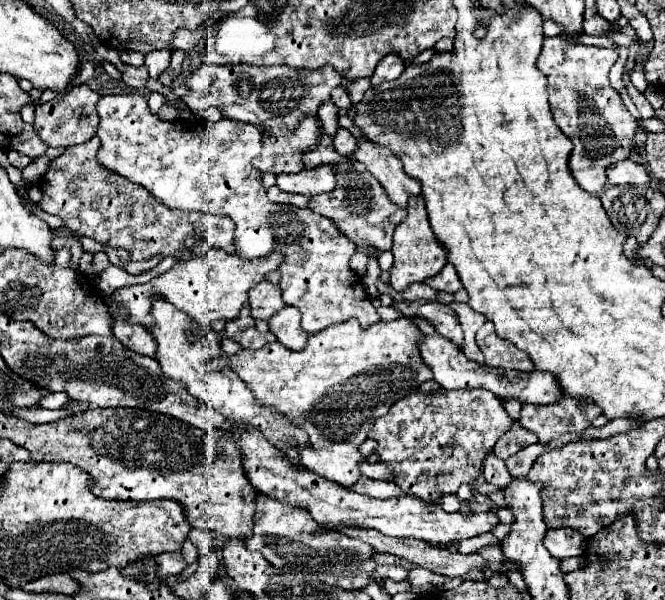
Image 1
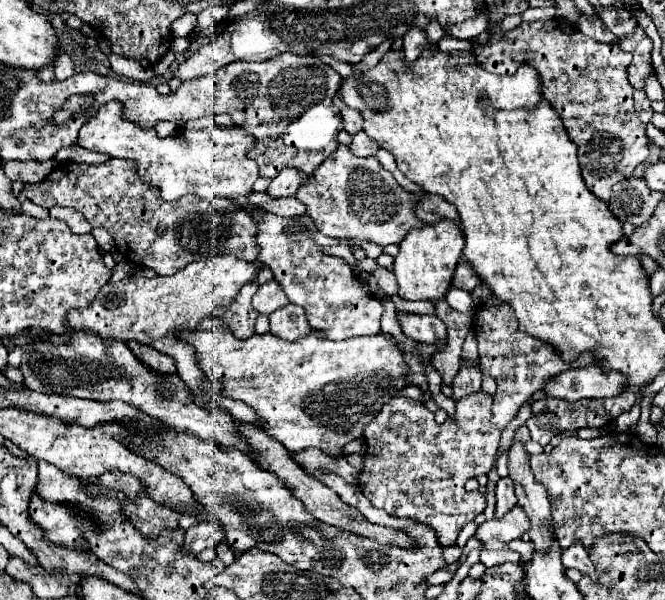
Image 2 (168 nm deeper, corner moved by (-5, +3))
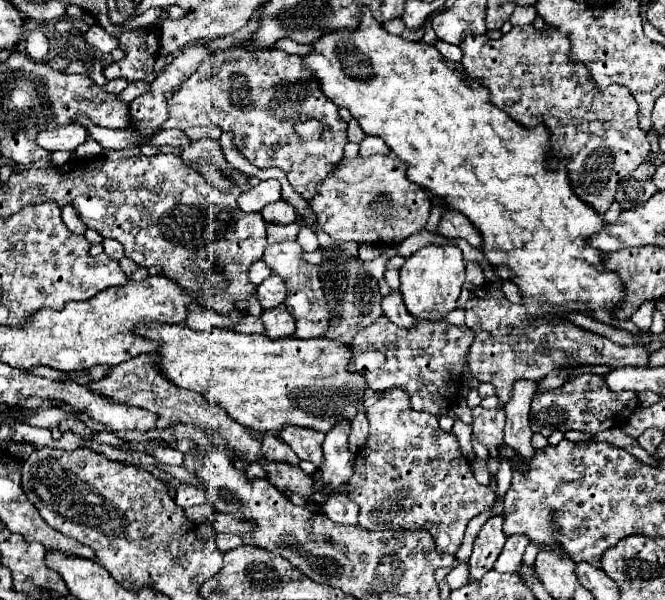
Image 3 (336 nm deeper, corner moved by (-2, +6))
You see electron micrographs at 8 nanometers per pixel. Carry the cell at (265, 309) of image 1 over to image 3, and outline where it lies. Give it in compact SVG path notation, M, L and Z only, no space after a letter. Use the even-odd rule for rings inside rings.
M271 273L271 277L267 277L257 287L257 299L263 309L271 309L271 307L281 305L285 301L285 297L287 297L287 287L285 287L283 279L275 273Z

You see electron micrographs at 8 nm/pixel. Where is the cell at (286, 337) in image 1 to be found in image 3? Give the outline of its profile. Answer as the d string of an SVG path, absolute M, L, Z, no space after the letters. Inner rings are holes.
M285 305L273 307L263 311L261 321L265 325L265 335L271 339L279 339L279 337L289 337L295 333L295 319L293 315L287 311Z

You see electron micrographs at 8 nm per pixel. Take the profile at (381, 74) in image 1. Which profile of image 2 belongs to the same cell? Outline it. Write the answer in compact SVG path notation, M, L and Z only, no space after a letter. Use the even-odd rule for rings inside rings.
M408 30L404 34L404 46L402 46L404 54L406 54L406 62L414 62L424 50L436 50L436 44L432 44L426 38L424 30Z

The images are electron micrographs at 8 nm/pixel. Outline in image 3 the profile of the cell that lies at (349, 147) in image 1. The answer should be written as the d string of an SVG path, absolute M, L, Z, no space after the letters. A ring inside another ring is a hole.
M365 135L365 139L359 143L359 155L361 157L371 157L371 155L387 155L389 147L383 143L383 139L375 137L375 135Z

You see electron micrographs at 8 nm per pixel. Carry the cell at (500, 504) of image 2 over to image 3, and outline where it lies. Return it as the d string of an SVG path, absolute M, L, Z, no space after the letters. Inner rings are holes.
M503 513L491 517L483 529L479 531L475 545L473 545L473 553L469 559L469 567L471 567L471 581L473 579L481 579L497 561L503 545L505 545L505 535L503 535Z

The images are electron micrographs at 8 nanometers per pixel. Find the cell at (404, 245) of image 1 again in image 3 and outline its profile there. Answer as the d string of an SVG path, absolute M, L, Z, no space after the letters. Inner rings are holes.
M451 243L425 245L405 259L403 267L399 269L399 277L401 277L399 293L401 293L403 303L409 309L409 313L419 319L439 321L439 319L443 319L445 313L449 313L451 309L457 307L455 301L457 301L463 281L465 281L465 263L461 257L461 249Z

